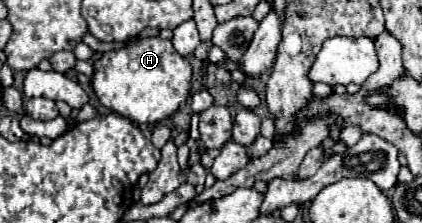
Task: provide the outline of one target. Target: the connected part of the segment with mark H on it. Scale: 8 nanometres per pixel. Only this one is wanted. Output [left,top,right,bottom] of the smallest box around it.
[91,38,191,124]

